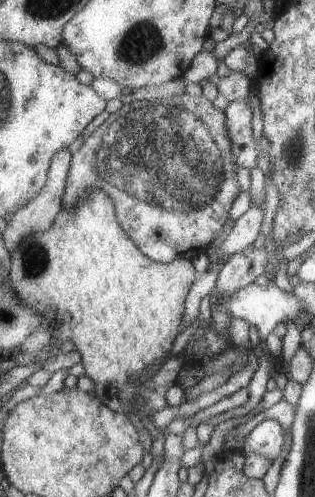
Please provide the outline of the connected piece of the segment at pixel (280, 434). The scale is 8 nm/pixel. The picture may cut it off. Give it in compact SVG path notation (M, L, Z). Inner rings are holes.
M267 419L260 422L247 435L241 451L260 454L276 461L284 451L284 429L278 421Z

